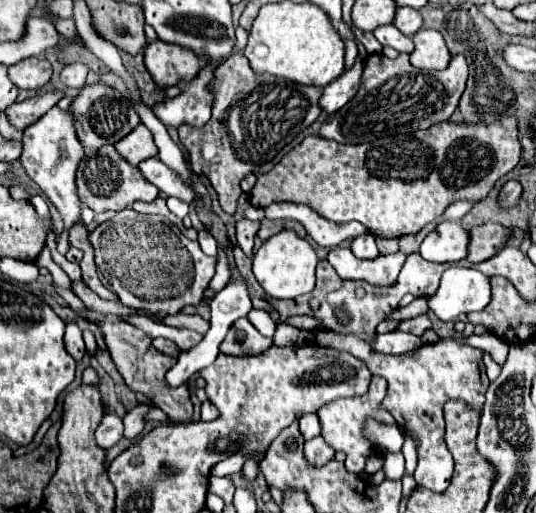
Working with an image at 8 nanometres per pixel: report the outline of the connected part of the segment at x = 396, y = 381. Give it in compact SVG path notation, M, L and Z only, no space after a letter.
M319 330L315 332L315 340L323 346L329 346L339 352L349 352L359 360L365 360L371 374L383 376L387 380L387 396L383 398L383 408L393 414L399 428L403 428L405 436L411 436L417 442L417 470L413 474L415 482L431 492L443 492L449 486L453 474L453 458L445 446L443 432L443 404L449 400L463 400L469 408L483 410L487 382L481 380L481 350L473 346L463 346L453 340L439 340L435 344L425 344L413 352L405 354L379 354L365 340L359 340L355 334L337 334Z

